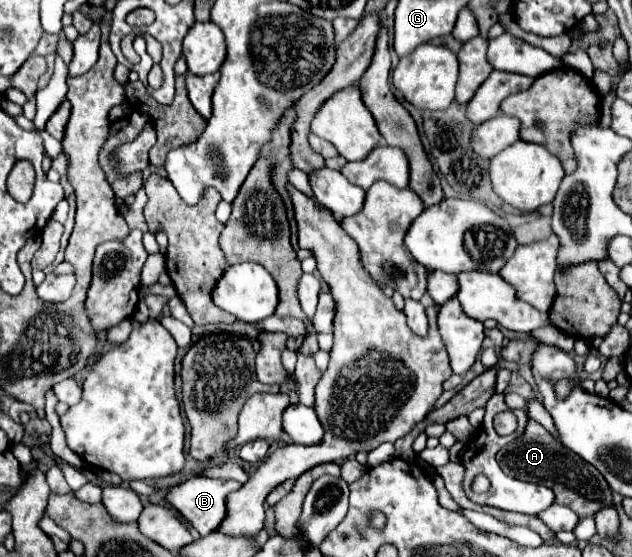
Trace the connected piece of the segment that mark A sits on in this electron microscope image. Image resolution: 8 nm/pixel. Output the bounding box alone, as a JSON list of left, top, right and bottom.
[496,416,612,518]

